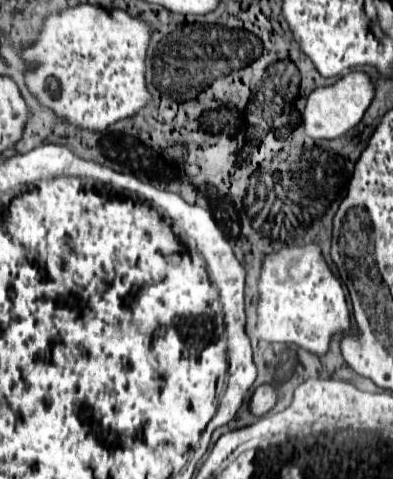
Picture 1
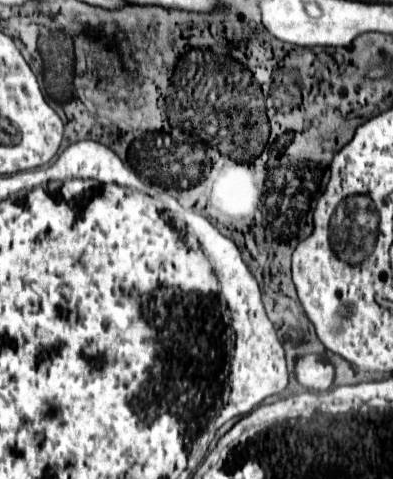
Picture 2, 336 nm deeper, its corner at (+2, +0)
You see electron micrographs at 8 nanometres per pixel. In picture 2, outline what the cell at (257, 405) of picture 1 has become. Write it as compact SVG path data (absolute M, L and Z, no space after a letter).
M305 355L305 357L297 359L295 377L297 377L299 385L303 385L309 391L325 391L333 383L335 369L329 361L325 363L323 357L319 357L319 355Z

